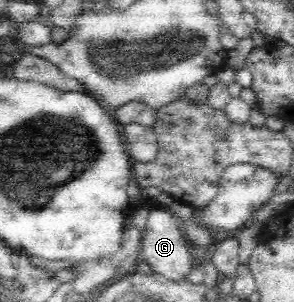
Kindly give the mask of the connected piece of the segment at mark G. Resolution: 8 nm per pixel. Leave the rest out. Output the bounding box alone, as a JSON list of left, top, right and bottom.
[139,209,194,281]

